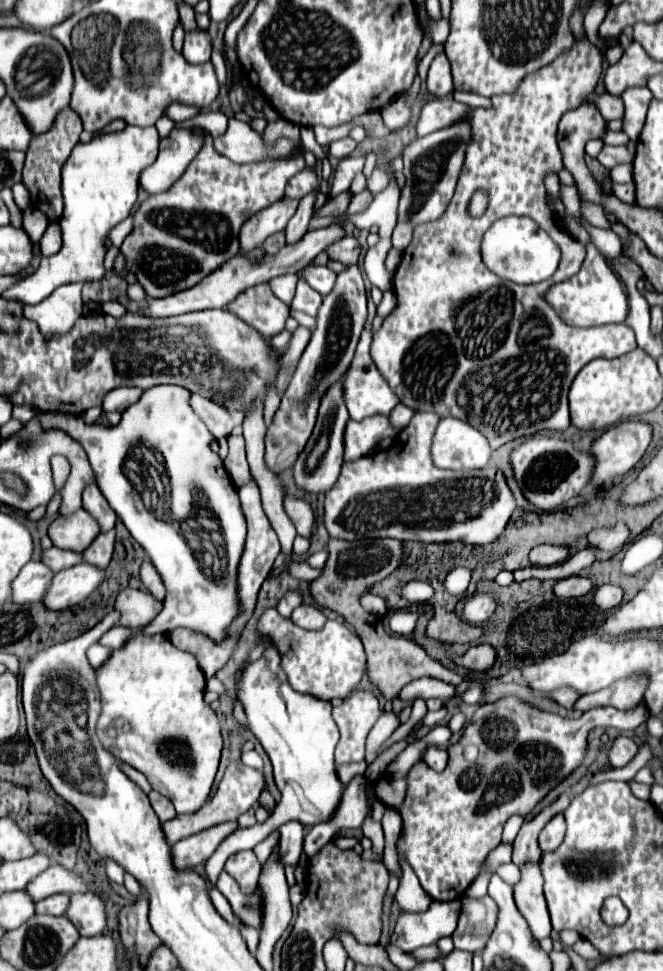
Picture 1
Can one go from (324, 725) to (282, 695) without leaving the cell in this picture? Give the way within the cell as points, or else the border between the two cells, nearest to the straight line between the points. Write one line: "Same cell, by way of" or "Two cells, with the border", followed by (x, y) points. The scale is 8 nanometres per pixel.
Same cell, by way of (303, 708)

